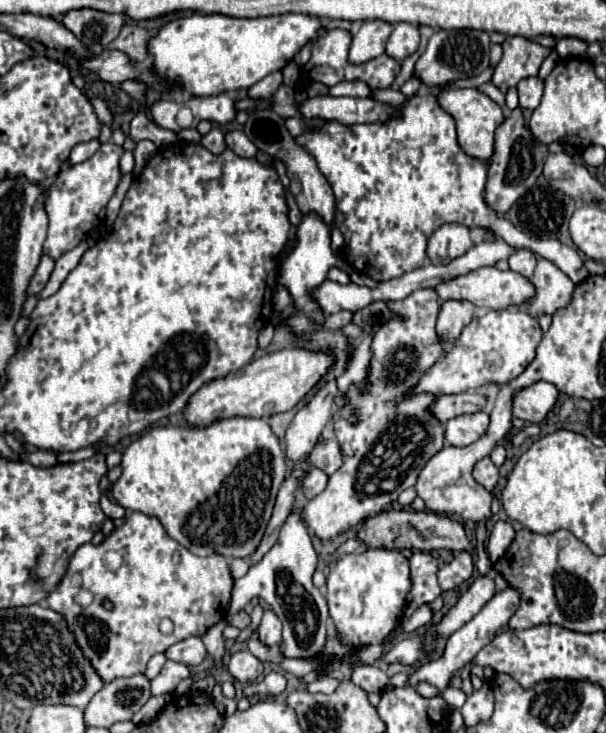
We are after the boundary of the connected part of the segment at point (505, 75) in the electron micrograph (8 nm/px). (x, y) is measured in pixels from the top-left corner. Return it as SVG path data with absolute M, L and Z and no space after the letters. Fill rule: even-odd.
M520 35L506 37L502 43L504 55L496 65L492 83L502 91L508 93L510 87L516 87L522 79L536 77L542 61L548 57L550 49L542 47L532 39L522 39Z

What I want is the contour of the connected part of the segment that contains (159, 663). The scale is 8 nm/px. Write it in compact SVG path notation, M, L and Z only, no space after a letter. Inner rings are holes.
M160 653L160 655L154 655L150 661L148 661L148 667L146 667L146 677L148 679L154 679L158 673L160 673L160 669L164 667L164 663L166 663L166 657Z

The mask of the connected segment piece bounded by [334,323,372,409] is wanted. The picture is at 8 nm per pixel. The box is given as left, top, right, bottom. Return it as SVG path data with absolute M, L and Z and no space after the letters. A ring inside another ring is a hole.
M354 323L346 325L344 333L356 341L356 347L354 347L354 353L350 359L350 367L338 379L338 393L334 397L336 409L344 409L350 403L348 391L352 387L366 389L366 379L370 375L370 343L372 343L372 337L366 331L362 331L360 327L356 327Z

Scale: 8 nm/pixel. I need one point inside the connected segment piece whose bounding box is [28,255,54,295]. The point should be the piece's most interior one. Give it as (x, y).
(46, 266)

